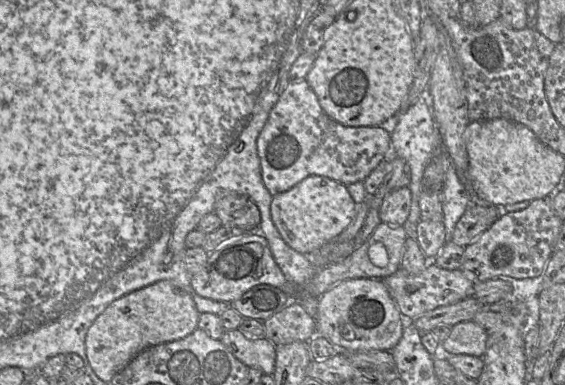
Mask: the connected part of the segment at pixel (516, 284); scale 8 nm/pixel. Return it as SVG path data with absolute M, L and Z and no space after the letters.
M543 274L541 276L524 279L509 279L513 291L508 297L515 297L526 305L527 316L524 324L524 334L539 320L539 293L544 287Z

